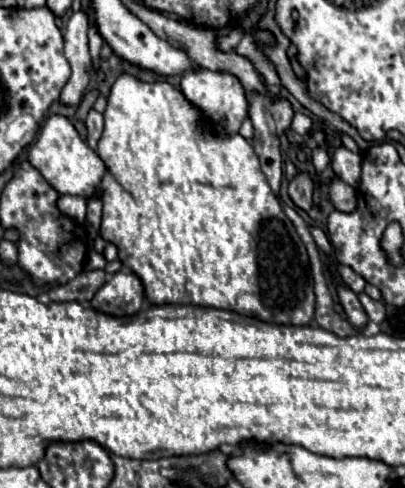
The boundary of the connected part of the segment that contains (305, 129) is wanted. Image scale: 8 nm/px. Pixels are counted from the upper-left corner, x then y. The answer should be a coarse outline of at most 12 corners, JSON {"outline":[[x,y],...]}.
{"outline":[[294,114],[291,129],[307,135],[313,126],[310,116]]}

